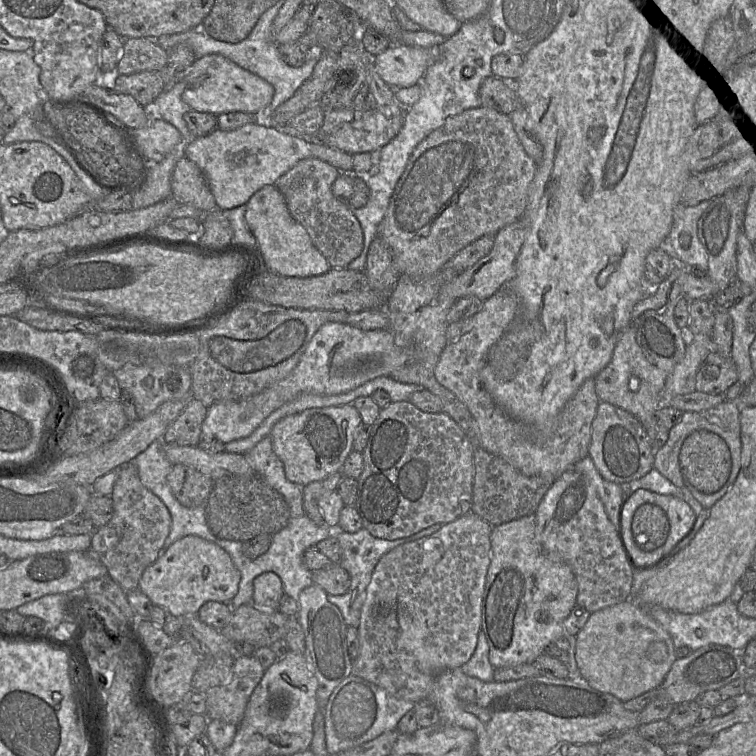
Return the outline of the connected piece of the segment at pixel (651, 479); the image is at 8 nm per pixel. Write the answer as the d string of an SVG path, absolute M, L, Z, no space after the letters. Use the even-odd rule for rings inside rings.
M652 468L646 475L639 479L620 484L624 500L626 500L633 492L642 488L663 495L672 495L677 497L691 506L696 516L698 516L704 508L694 498L687 487L677 487L667 478L665 478L657 469Z

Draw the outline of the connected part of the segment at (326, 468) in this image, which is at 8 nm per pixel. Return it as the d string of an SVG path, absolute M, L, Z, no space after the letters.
M353 404L309 408L279 420L270 432L272 448L284 465L287 479L299 486L340 472L352 451L361 416Z

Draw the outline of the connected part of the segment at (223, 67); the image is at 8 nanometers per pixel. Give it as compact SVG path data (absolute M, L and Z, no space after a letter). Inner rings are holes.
M219 54L196 58L182 80L185 81L182 100L190 106L191 110L214 115L229 112L263 115L266 113L275 91L266 80Z

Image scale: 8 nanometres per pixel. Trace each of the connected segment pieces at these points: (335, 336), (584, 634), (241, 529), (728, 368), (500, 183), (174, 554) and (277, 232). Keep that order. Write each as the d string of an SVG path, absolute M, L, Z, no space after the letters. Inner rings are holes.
M327 322L313 335L297 366L284 379L242 401L221 401L208 407L201 427L201 441L218 440L224 444L249 436L274 410L302 393L337 395L353 390L380 376L391 376L411 362L410 353L398 346L389 328L362 330L348 323Z
M629 599L591 613L576 634L575 662L581 678L592 688L625 702L661 685L678 658L675 649L671 636L649 614L647 607Z
M256 473L228 475L215 480L206 503L207 525L220 539L244 542L260 534L273 535L283 529L289 519L289 507L283 496Z
M712 350L699 366L695 388L699 392L724 394L737 381L738 370L732 358Z
M477 107L450 116L414 149L398 180L377 236L390 248L400 274L428 278L468 244L522 218L537 164L527 154L508 114Z
M195 535L185 536L171 544L148 566L138 583L153 603L178 618L195 616L208 601L230 603L238 592L241 574L230 555L220 546Z
M275 184L264 186L251 196L246 203L245 220L257 241L266 271L280 276L311 277L331 269L307 230L290 214L285 198Z

